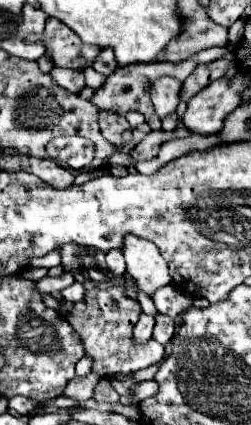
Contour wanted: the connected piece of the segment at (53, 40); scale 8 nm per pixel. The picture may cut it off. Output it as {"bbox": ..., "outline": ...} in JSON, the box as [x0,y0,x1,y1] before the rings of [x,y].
{"bbox":[40,18,100,70],"outline":[[[50,18],[46,22],[46,30],[44,34],[40,34],[40,38],[44,38],[48,46],[46,54],[52,54],[52,60],[60,68],[84,70],[100,52],[100,46],[82,42],[78,34],[72,34],[72,30],[68,30],[68,26],[64,26],[62,22],[56,22],[56,18]]]}

